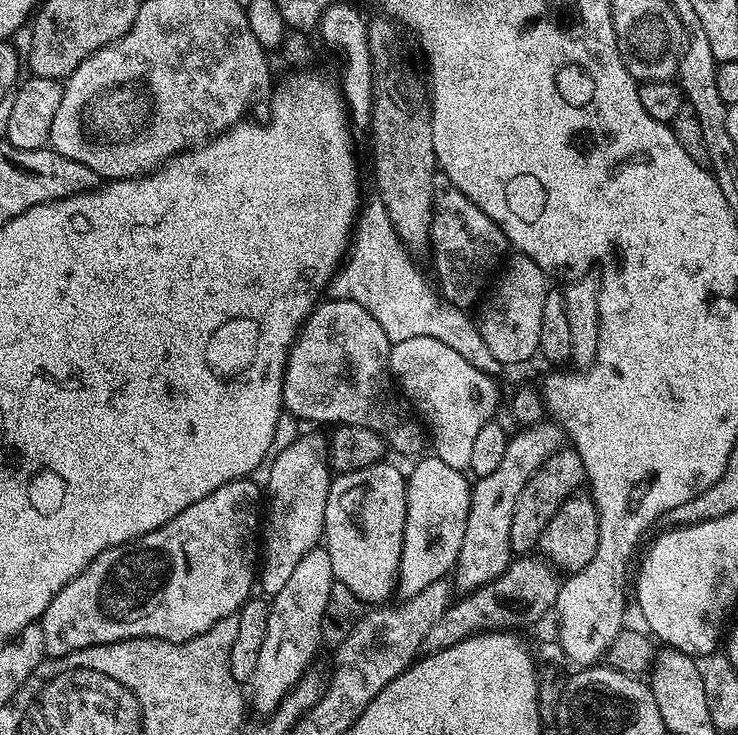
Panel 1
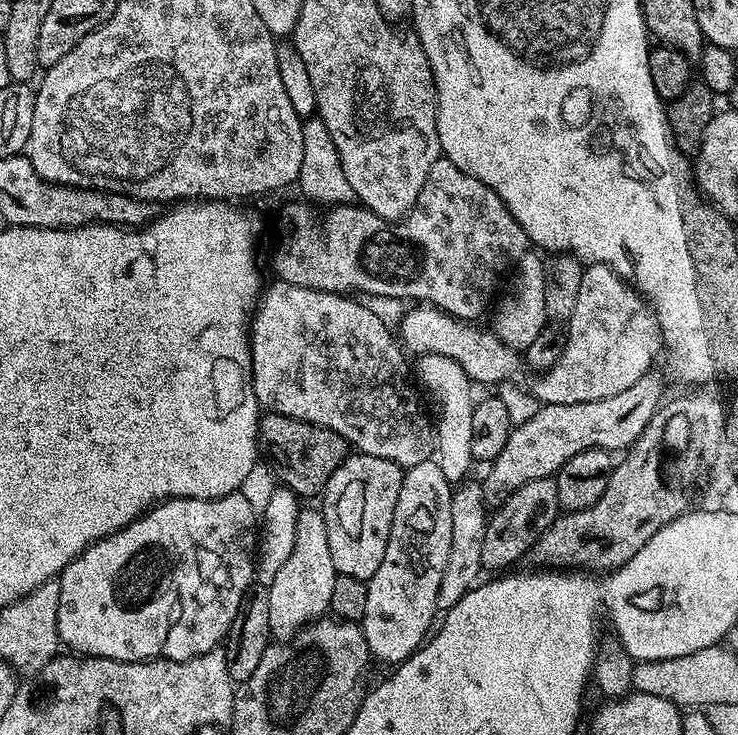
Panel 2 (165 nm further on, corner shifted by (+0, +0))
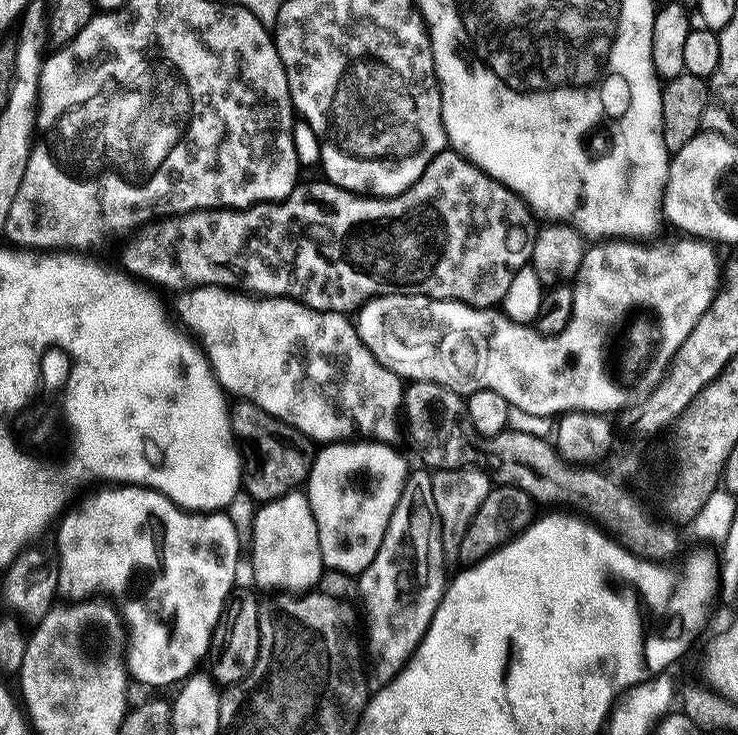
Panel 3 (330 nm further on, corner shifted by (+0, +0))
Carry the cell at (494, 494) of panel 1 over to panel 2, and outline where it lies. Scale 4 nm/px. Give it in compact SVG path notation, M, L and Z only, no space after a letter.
M649 370L642 378L638 378L638 382L634 382L634 386L610 398L577 404L543 405L538 414L530 418L530 422L513 427L510 438L506 438L506 450L502 450L502 454L491 461L489 468L492 469L488 477L482 480L485 505L502 505L506 498L510 498L510 494L517 492L526 482L555 477L560 467L582 450L604 448L616 454L619 448L631 448L642 430L646 430L650 418L665 399L663 396L663 378L656 370Z

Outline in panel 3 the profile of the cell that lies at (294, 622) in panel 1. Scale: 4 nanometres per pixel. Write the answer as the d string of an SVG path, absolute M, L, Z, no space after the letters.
M293 490L280 496L276 500L270 500L259 505L260 508L256 512L256 517L252 520L252 576L261 584L264 588L272 588L268 590L289 590L294 594L303 594L309 590L315 589L320 583L320 575L324 573L324 559L320 553L320 547L318 546L318 526L314 522L314 514L310 510L308 505L307 495L303 491Z

